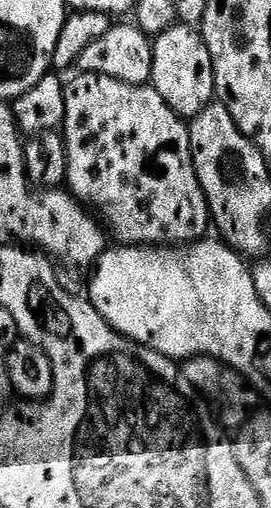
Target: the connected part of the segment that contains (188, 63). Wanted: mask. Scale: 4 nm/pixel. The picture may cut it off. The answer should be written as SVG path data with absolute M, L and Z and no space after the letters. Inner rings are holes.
M178 25L153 39L151 86L159 93L159 97L163 97L163 101L167 101L170 109L186 121L192 121L214 102L217 86L213 62L200 30L189 25Z

